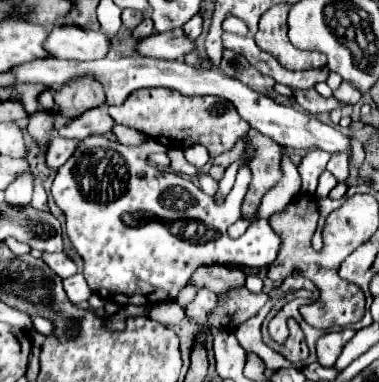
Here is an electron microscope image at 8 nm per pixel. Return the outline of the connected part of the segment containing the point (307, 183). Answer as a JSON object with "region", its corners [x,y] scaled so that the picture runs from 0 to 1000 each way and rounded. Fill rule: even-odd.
{"region":[[[839,387],[818,393],[807,408],[797,408],[792,429],[786,429],[786,450],[797,466],[797,487],[792,487],[792,508],[834,508],[834,482],[839,482],[839,461],[860,445],[860,424],[865,424],[871,403],[850,398]]]}

